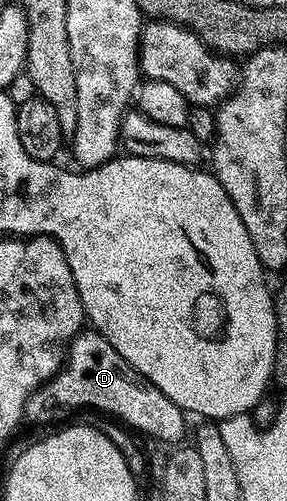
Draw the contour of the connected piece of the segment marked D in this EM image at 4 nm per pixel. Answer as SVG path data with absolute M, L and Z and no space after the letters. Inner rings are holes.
M82 330L77 333L77 337L69 343L65 363L47 383L42 384L33 393L33 397L27 402L25 411L29 414L41 412L44 408L51 407L52 404L58 404L61 408L98 408L99 411L105 412L101 414L108 414L110 417L116 418L122 425L132 429L134 433L158 441L165 446L176 445L180 441L177 439L185 432L186 413L182 408L175 406L175 402L171 402L171 398L167 398L167 394L163 390L159 390L157 384L152 384L149 377L134 370L122 358L119 350L115 350L115 346L111 346L111 342L107 342L107 338L103 338L92 330Z

